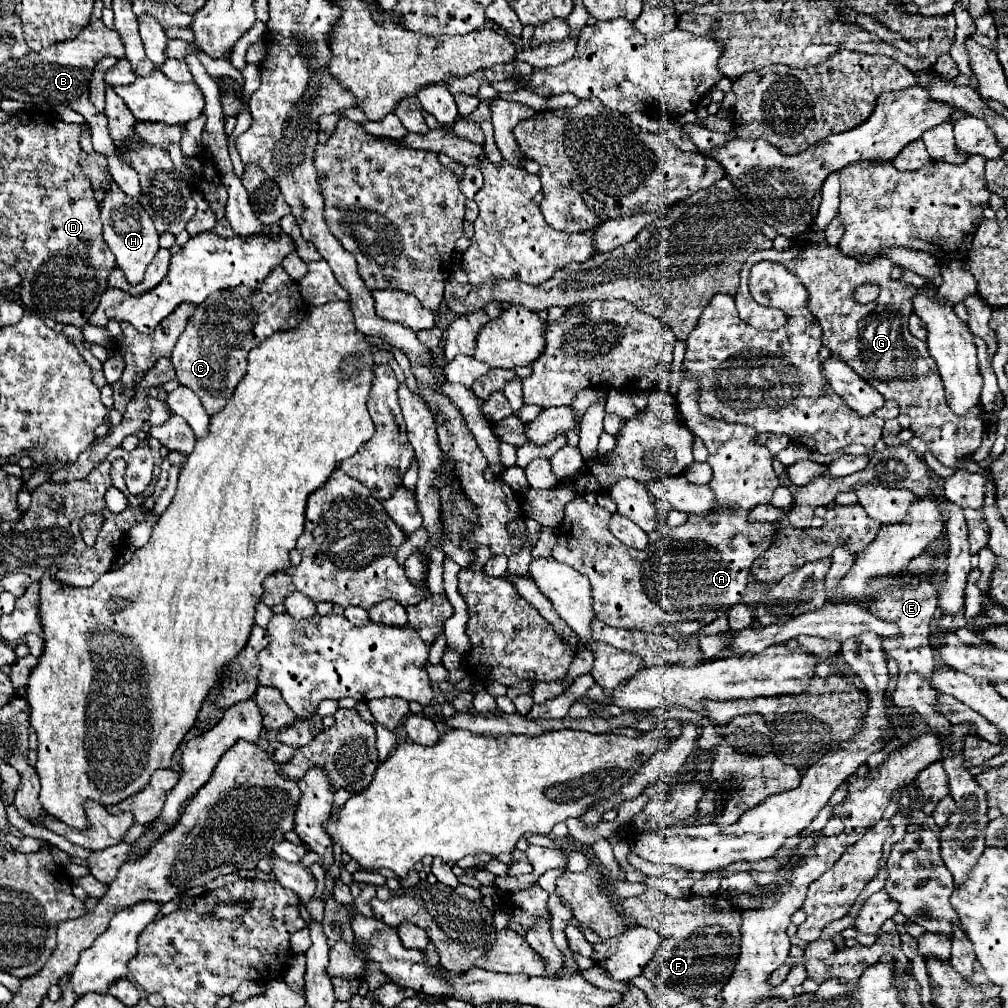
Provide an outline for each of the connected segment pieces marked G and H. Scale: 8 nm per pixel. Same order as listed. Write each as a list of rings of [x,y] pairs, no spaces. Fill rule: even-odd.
[[[812,228],[806,230],[802,236],[794,238],[792,240],[792,246],[788,252],[774,252],[774,250],[760,250],[760,252],[754,252],[750,256],[750,260],[744,262],[742,266],[742,282],[740,282],[740,288],[736,292],[736,308],[738,308],[738,314],[740,318],[754,326],[754,328],[764,328],[764,330],[770,330],[770,310],[766,310],[766,306],[760,306],[752,300],[750,292],[748,292],[748,276],[750,276],[750,268],[752,264],[756,262],[762,262],[762,260],[774,260],[782,266],[788,268],[788,272],[792,272],[794,276],[798,276],[802,280],[802,284],[806,286],[808,290],[808,310],[818,318],[820,322],[820,328],[822,328],[822,342],[826,348],[830,348],[832,356],[834,358],[840,358],[842,362],[846,362],[858,376],[862,376],[870,386],[874,386],[880,394],[884,394],[888,400],[896,400],[898,402],[898,408],[900,408],[900,414],[906,414],[910,416],[910,430],[914,432],[914,436],[922,438],[924,444],[928,446],[928,450],[948,468],[956,468],[956,462],[960,456],[968,456],[968,454],[974,454],[980,444],[982,444],[982,436],[986,432],[986,422],[984,422],[984,406],[982,404],[976,404],[974,408],[970,408],[964,416],[956,416],[952,412],[952,408],[948,406],[946,402],[946,396],[944,396],[944,386],[942,386],[942,378],[938,376],[938,370],[936,370],[936,364],[934,360],[928,356],[926,350],[926,344],[916,340],[910,330],[908,330],[908,318],[912,314],[912,304],[910,300],[914,298],[914,292],[916,288],[902,282],[902,280],[892,280],[890,278],[890,272],[892,272],[892,262],[888,258],[874,258],[866,264],[858,264],[856,258],[852,256],[844,256],[836,246],[828,246],[826,244],[826,238],[820,230]],[[860,284],[878,284],[880,286],[880,296],[876,302],[870,302],[870,304],[860,304],[854,300],[854,290],[860,286]]]
[[[112,182],[108,188],[108,194],[102,202],[102,224],[104,224],[104,240],[110,246],[112,254],[116,256],[116,264],[122,268],[122,272],[126,274],[130,284],[138,284],[144,278],[146,266],[160,250],[160,246],[158,246],[160,234],[154,228],[154,222],[150,220],[146,210],[136,200],[130,200],[118,188],[118,184]]]

